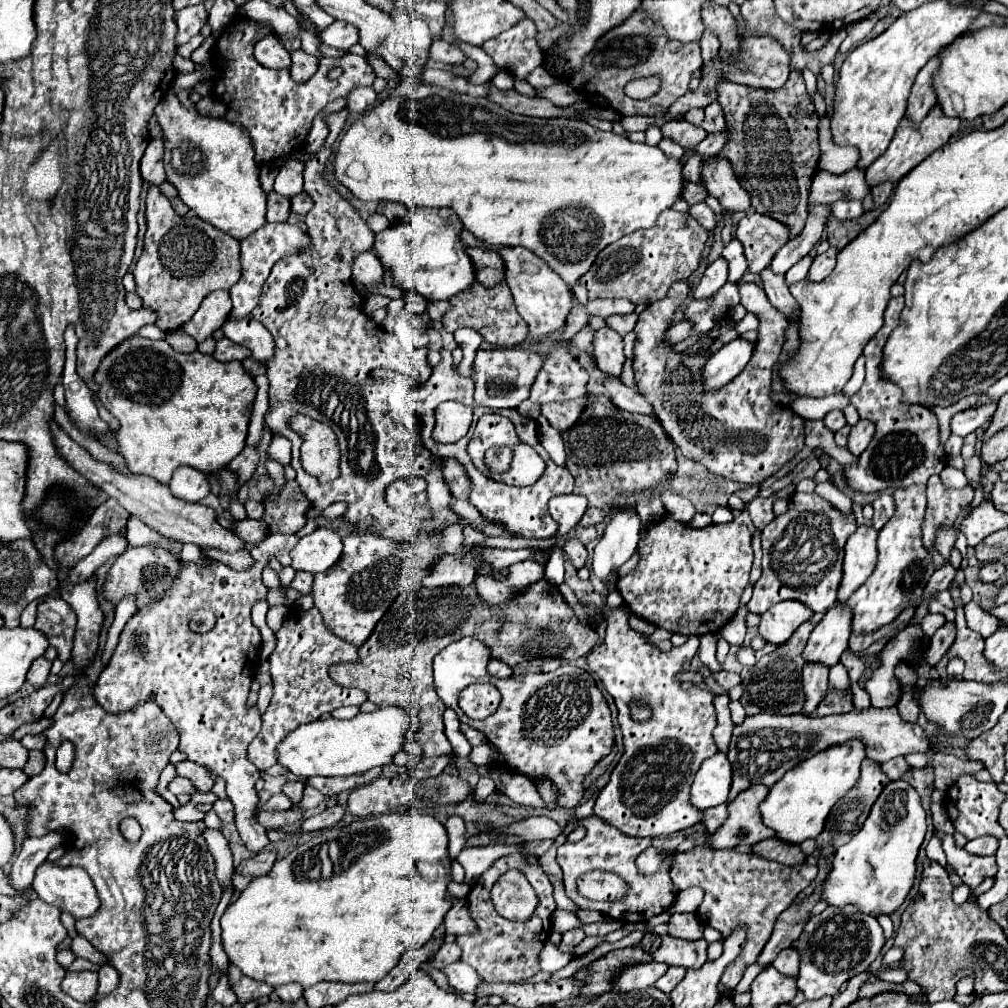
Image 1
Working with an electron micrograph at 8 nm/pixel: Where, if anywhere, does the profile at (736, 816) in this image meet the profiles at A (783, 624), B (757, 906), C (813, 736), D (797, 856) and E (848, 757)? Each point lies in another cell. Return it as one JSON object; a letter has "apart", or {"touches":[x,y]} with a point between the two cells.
{"A":"apart","B":{"touches":[714,846]},"C":{"touches":[733,800]},"D":{"touches":[762,840]},"E":{"touches":[761,815]}}

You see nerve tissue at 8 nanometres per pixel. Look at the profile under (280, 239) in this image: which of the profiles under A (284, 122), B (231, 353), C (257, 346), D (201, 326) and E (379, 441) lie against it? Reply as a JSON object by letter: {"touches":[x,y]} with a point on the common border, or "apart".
{"A":"apart","B":"apart","C":{"touches":[238,319]},"D":{"touches":[230,304]},"E":{"touches":[276,262]}}

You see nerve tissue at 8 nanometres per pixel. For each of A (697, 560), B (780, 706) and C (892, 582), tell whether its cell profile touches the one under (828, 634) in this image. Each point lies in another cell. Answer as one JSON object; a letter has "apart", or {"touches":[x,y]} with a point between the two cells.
{"A":"apart","B":{"touches":[807,641]},"C":{"touches":[851,614]}}

